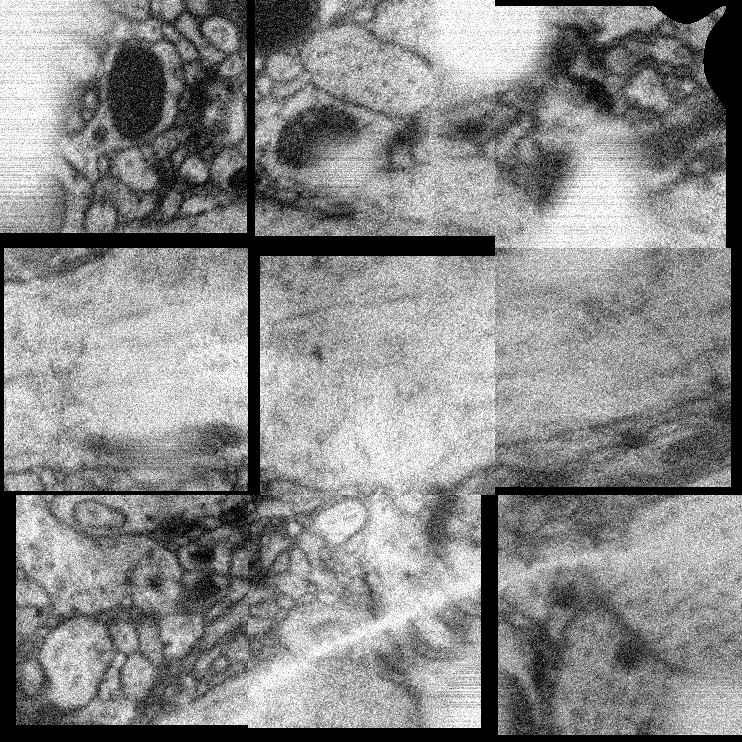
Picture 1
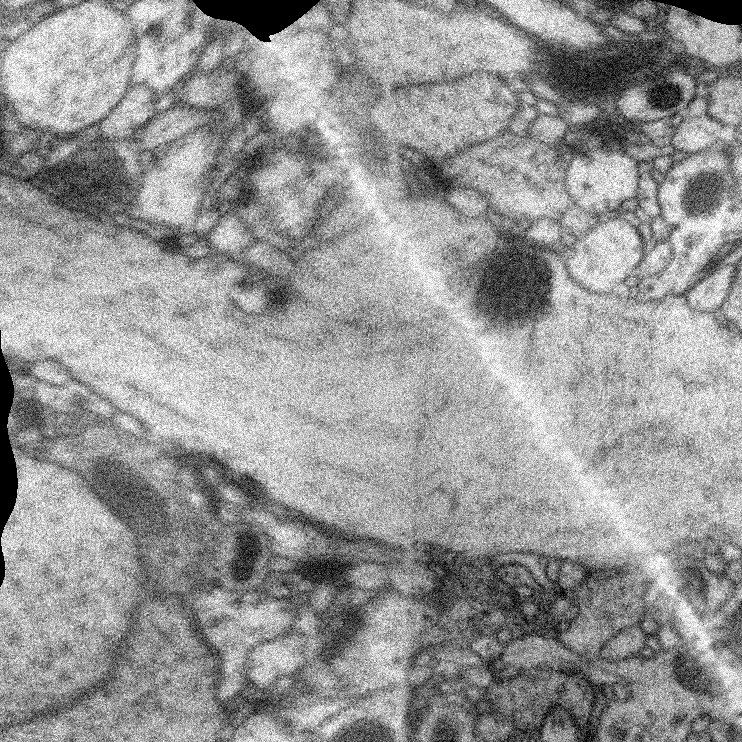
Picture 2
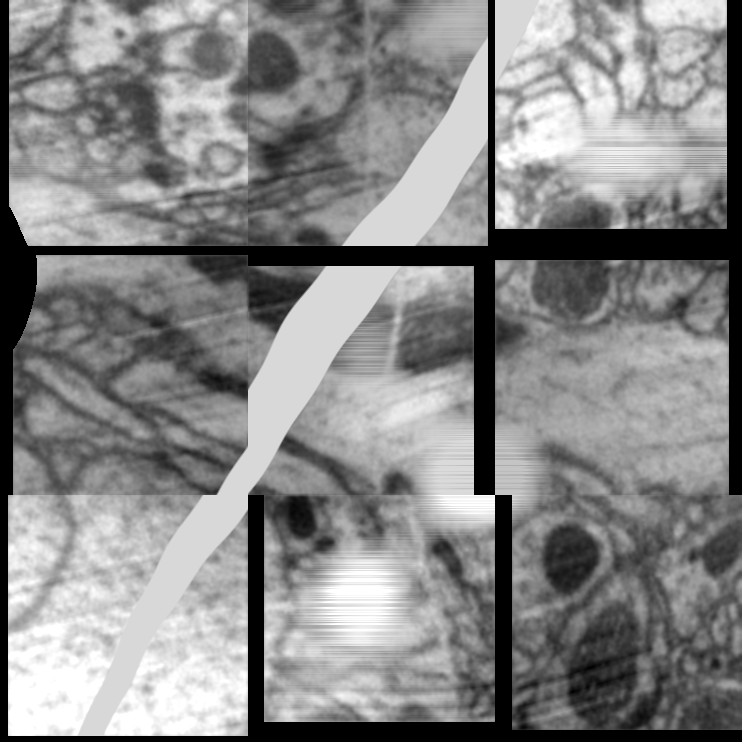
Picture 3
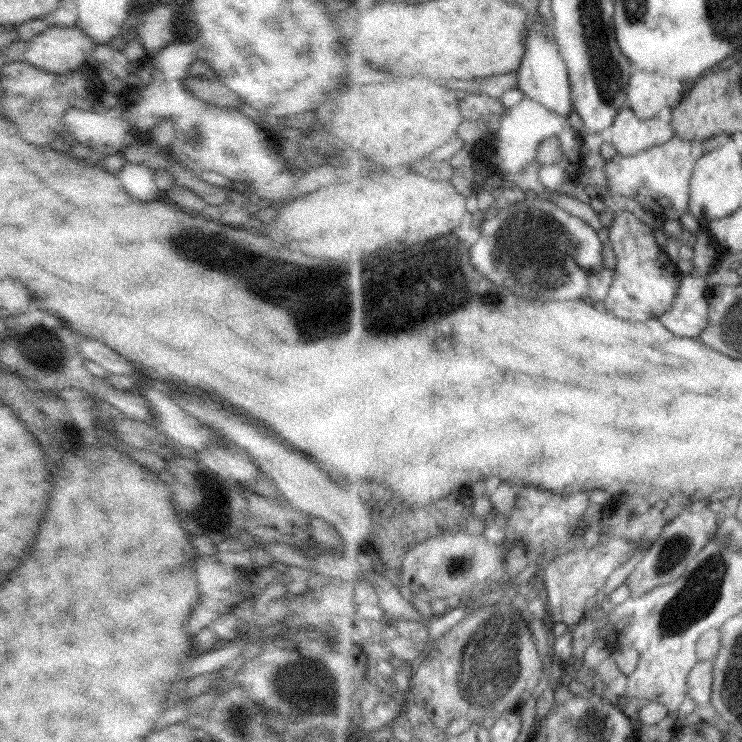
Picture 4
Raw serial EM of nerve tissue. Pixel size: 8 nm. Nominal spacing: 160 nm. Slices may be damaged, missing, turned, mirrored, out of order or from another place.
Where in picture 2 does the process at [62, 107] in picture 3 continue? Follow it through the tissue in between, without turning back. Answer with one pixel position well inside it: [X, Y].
[135, 109]

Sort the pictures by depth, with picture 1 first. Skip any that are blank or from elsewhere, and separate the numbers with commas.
1, 2, 4, 3

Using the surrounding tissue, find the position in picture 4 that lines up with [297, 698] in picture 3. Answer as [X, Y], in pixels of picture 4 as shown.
[201, 682]

